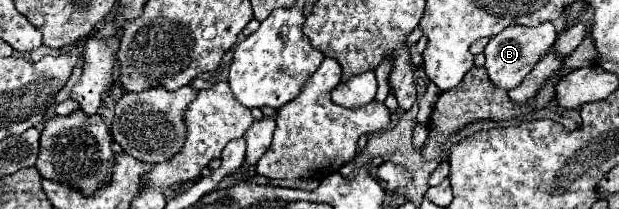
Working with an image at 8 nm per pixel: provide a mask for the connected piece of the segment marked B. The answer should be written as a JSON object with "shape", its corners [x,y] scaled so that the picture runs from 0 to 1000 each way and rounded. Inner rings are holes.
{"shape":[[[876,110],[869,129],[843,129],[843,120],[817,129],[801,177],[795,177],[782,234],[785,263],[782,321],[788,340],[792,388],[817,435],[837,416],[850,378],[850,359],[866,321],[866,301],[885,254],[895,187],[898,187],[898,139],[892,110]]]}

